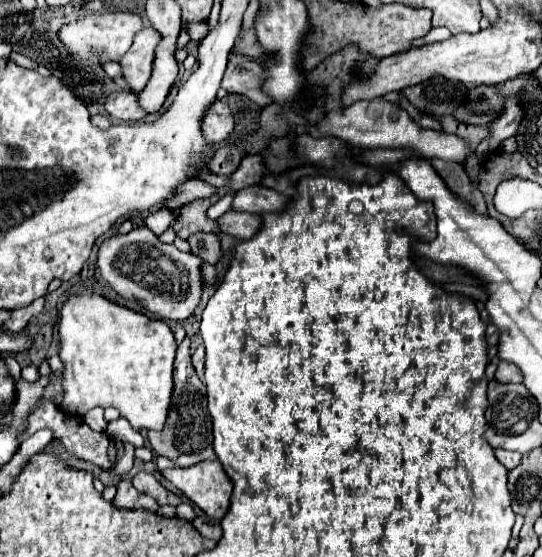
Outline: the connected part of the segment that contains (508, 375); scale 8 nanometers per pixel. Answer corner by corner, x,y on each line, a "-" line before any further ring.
500,361
498,369
496,369
496,381
500,381
500,383
520,383
522,375
518,373
518,367
514,367
512,363

